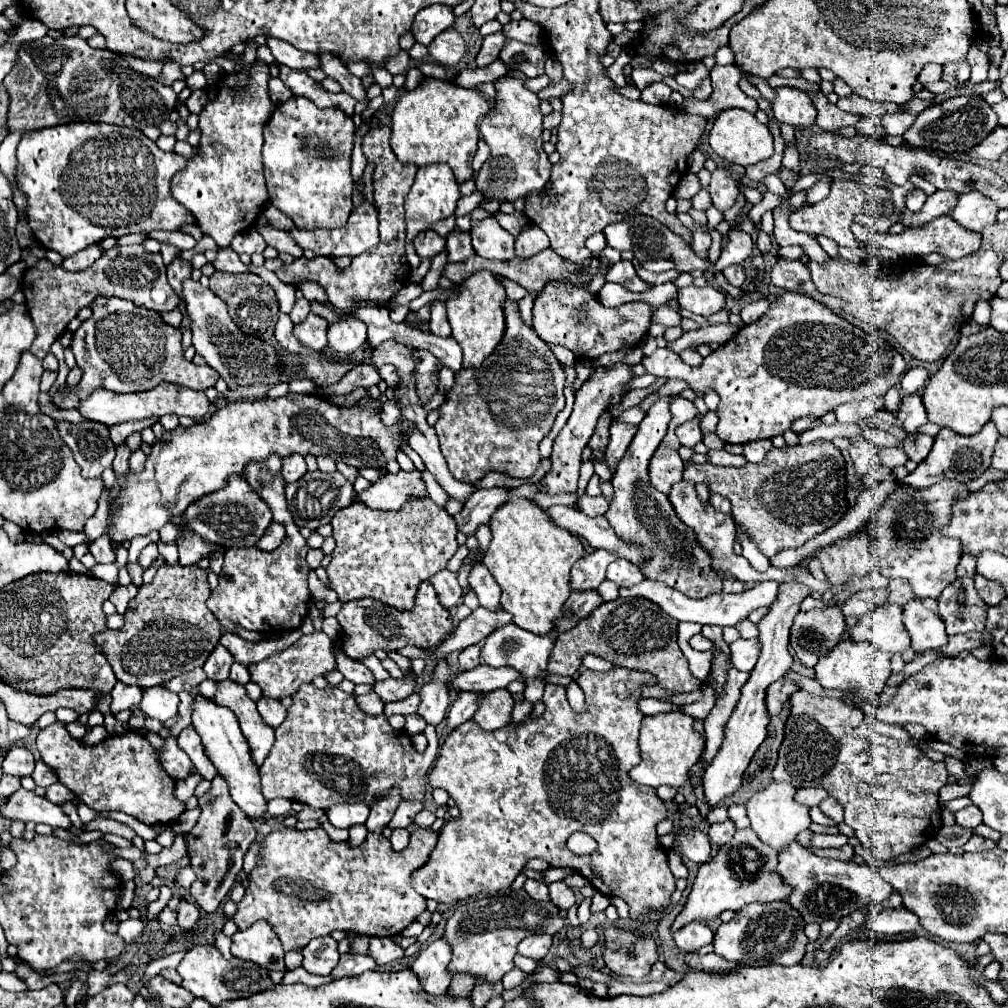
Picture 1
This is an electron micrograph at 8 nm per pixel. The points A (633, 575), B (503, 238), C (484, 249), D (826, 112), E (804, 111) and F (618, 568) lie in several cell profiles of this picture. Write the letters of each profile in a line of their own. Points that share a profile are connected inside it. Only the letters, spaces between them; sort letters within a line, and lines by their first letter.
A F
B C
D
E

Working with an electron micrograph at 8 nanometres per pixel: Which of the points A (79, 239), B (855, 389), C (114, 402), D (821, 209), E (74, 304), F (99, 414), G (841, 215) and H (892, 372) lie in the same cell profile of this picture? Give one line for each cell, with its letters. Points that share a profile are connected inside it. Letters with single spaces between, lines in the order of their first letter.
A
B H
C F
D G
E

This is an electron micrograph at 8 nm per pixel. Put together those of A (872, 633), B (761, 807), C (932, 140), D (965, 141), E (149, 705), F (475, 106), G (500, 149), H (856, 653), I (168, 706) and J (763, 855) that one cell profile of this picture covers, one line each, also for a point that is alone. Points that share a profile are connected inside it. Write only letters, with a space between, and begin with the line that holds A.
A
B
C D
E I
F
G
H
J

